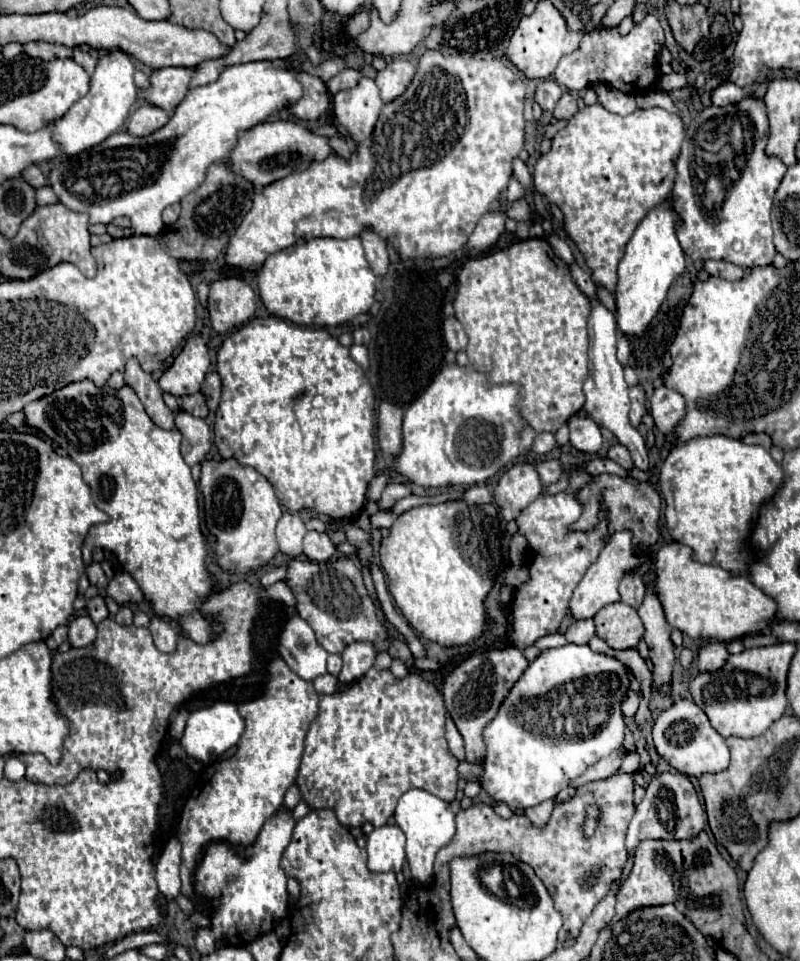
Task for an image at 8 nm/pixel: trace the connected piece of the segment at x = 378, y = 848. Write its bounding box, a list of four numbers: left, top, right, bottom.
[367,825,405,873]

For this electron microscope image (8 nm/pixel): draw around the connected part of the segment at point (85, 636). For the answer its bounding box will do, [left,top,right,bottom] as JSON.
[69,615,95,647]

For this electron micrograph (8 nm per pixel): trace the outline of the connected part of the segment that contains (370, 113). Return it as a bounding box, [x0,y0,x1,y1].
[333,75,381,141]

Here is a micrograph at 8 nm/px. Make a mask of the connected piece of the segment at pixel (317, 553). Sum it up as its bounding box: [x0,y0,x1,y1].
[303,531,337,561]

